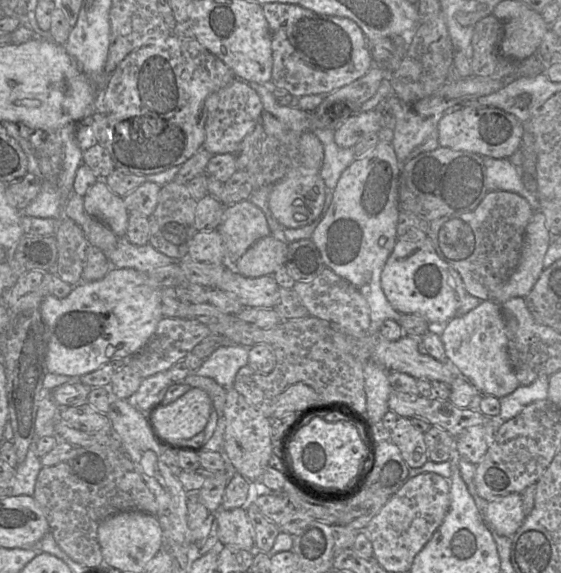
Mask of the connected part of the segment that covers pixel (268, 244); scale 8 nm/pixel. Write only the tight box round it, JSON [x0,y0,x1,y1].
[235,236,288,278]

